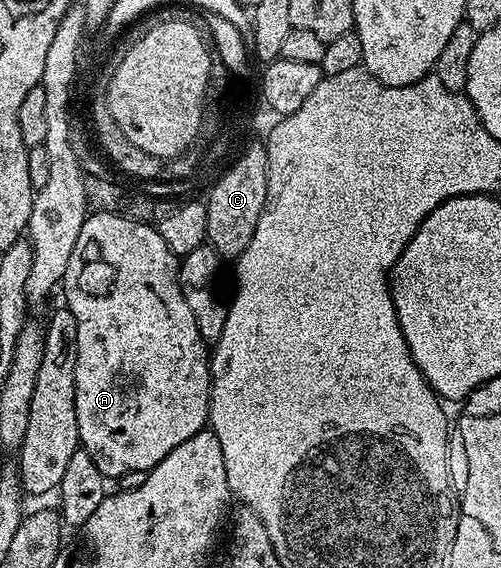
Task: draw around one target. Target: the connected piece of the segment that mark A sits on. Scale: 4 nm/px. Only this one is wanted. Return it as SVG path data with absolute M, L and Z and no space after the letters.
M106 212L86 215L83 230L79 230L79 242L75 242L75 250L71 250L71 262L67 262L63 281L63 304L71 310L71 314L75 314L75 326L79 326L75 354L75 422L79 422L80 447L107 478L120 478L123 474L132 472L148 473L150 468L155 467L163 458L167 458L167 454L171 454L175 446L187 442L187 438L199 434L208 425L211 352L199 334L199 326L195 326L195 314L191 314L191 306L187 306L183 298L183 290L177 277L178 267L178 257L173 255L167 242L163 242L154 225L140 224Z

